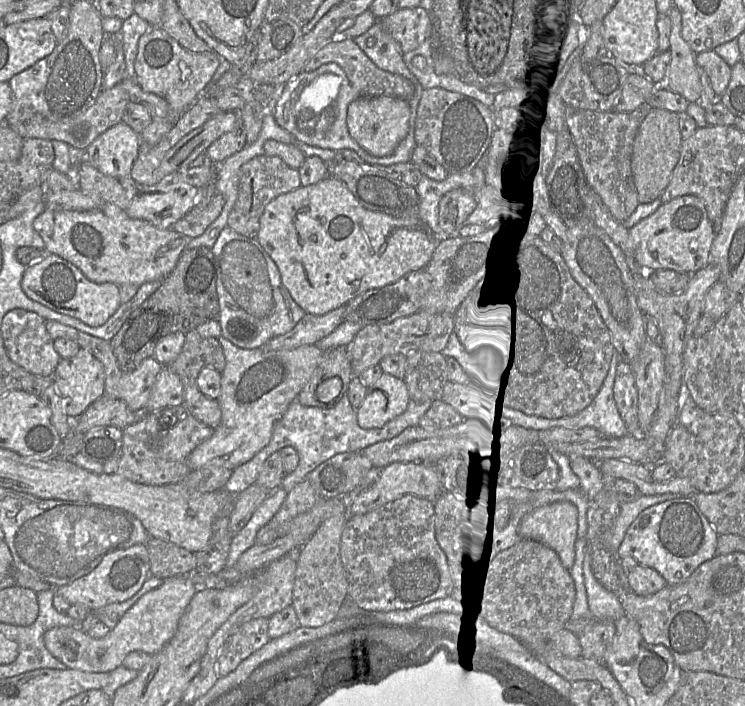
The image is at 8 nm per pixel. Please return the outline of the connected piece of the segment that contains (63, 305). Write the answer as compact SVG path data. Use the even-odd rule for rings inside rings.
M46 254L44 258L26 266L21 287L31 300L90 327L105 324L121 305L118 285L91 282L77 267L54 254Z

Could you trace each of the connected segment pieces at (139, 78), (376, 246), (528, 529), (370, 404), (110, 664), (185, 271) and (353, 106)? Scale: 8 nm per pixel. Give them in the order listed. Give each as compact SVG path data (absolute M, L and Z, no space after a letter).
M151 27L138 42L135 59L135 80L144 92L164 98L169 104L166 118L154 118L141 134L142 142L150 146L157 145L173 128L179 117L205 91L219 67L218 54L193 53L184 49L179 42L170 37L160 27Z
M332 175L273 199L260 218L256 239L275 262L292 299L311 315L327 314L367 290L382 288L411 271L425 269L439 242L420 217L399 219L366 210L345 183Z
M567 501L554 502L534 509L521 519L520 538L540 541L552 548L562 565L570 569L575 561L578 511Z
M382 375L369 387L357 409L357 421L363 429L381 428L390 420L401 415L410 397L404 381L392 375Z
M191 576L167 578L157 588L141 596L104 637L92 638L79 626L55 627L45 633L45 646L67 668L110 673L122 665L124 658L130 652L142 651L153 655L160 651L174 636L179 620L197 592L197 588Z
M206 247L182 252L174 270L162 280L160 287L124 322L109 341L119 368L125 373L135 371L146 358L153 357L157 343L174 332L186 334L211 321L218 320L220 306L217 295L219 265Z
M389 96L358 97L348 105L347 127L350 136L364 150L376 157L390 155L409 130L408 101Z

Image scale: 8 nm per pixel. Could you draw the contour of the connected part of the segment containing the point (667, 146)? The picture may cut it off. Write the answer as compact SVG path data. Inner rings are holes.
M652 108L640 124L631 158L631 171L639 203L654 201L667 187L680 156L682 142L680 123L683 115L685 114Z

